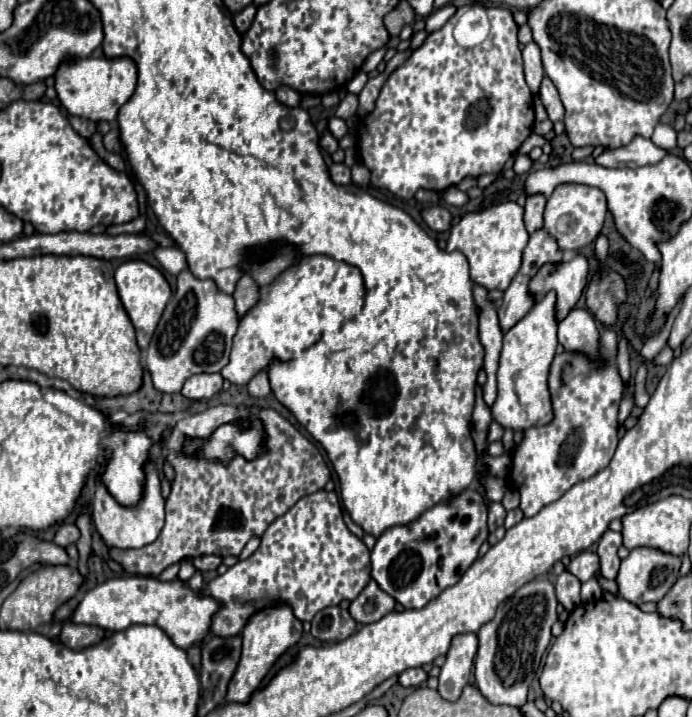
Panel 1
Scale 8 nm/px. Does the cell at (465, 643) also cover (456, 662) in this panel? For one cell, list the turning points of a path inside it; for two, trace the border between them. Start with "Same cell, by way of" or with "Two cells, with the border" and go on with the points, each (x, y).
Same cell, by way of (458, 653)

